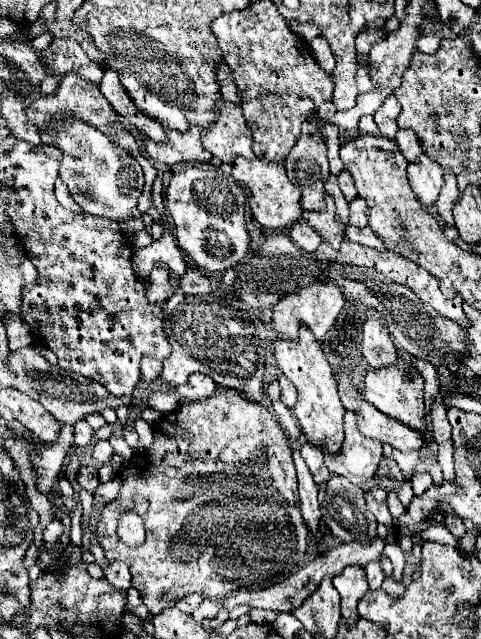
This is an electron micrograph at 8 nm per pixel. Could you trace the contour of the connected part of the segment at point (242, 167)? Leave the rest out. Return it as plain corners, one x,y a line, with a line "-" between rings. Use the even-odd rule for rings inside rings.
236,158
232,166
232,176
234,180
246,188
248,192
248,202
254,214
254,220
260,222
264,228
288,228
292,222
298,220
302,208
300,208
300,188
290,182
286,168
280,164
264,164
258,158
246,160
246,158

